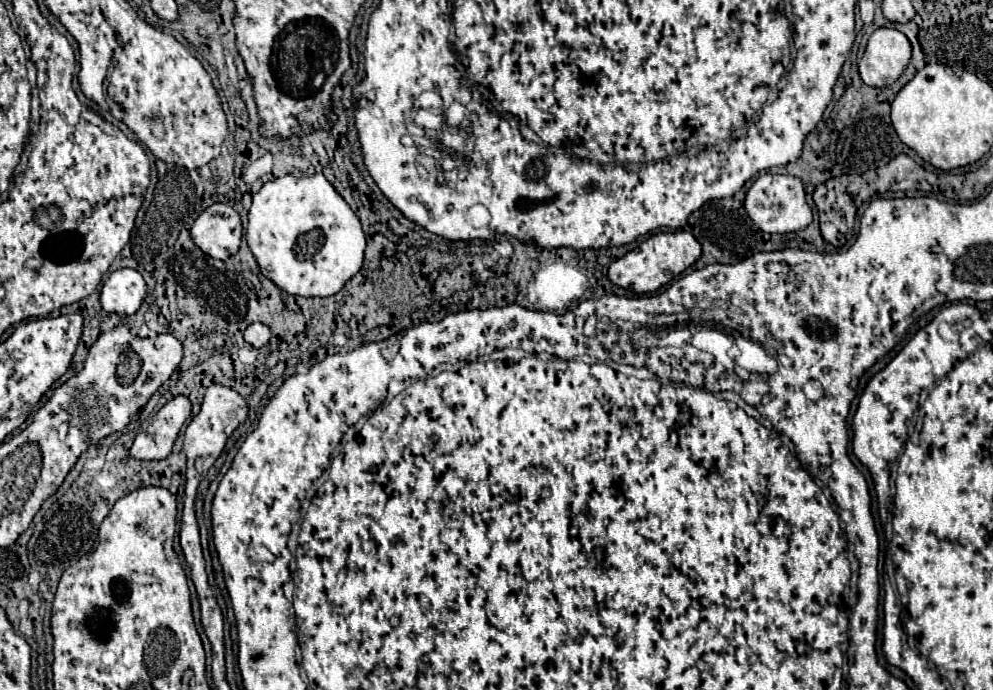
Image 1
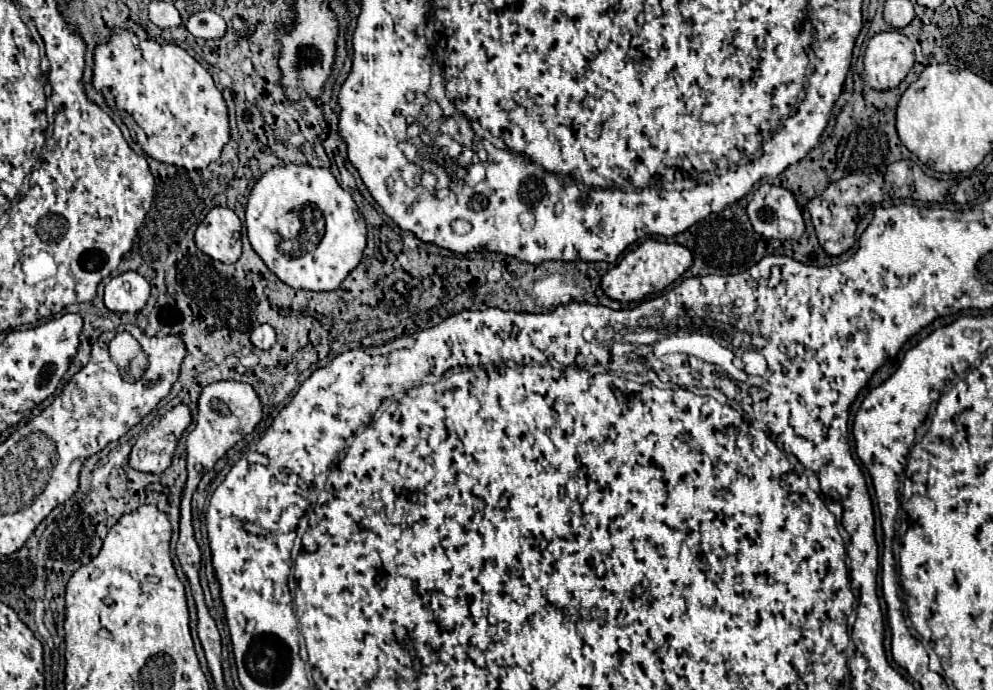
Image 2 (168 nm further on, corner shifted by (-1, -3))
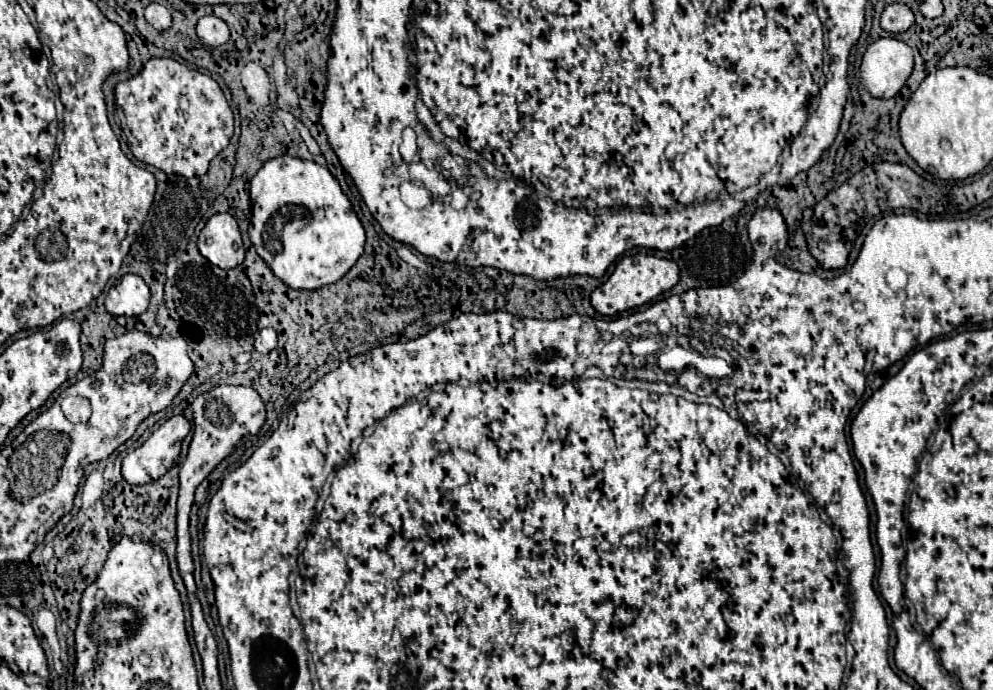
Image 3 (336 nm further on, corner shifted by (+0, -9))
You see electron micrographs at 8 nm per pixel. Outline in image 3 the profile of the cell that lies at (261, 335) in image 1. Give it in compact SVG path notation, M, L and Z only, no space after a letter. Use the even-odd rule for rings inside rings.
M263 328L263 330L259 332L257 340L255 340L255 348L257 348L259 352L267 354L267 352L271 352L275 346L277 346L277 334L275 334L275 330L273 330L273 328Z

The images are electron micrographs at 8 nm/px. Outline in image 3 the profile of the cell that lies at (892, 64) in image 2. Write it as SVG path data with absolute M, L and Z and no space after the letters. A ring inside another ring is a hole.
M879 38L863 54L861 82L875 98L893 98L913 70L911 48L897 38Z

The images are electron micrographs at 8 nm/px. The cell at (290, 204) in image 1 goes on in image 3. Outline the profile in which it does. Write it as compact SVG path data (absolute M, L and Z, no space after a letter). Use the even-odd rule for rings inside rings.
M277 156L267 160L251 178L249 238L273 274L295 290L317 290L337 282L363 254L365 230L341 192L339 182L325 166L313 160ZM273 216L283 220L281 246L267 244Z

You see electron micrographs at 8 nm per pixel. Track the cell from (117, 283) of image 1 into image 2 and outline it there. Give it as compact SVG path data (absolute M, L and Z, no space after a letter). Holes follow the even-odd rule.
M124 272L114 276L104 290L104 304L112 312L136 314L146 306L150 284L138 272Z

